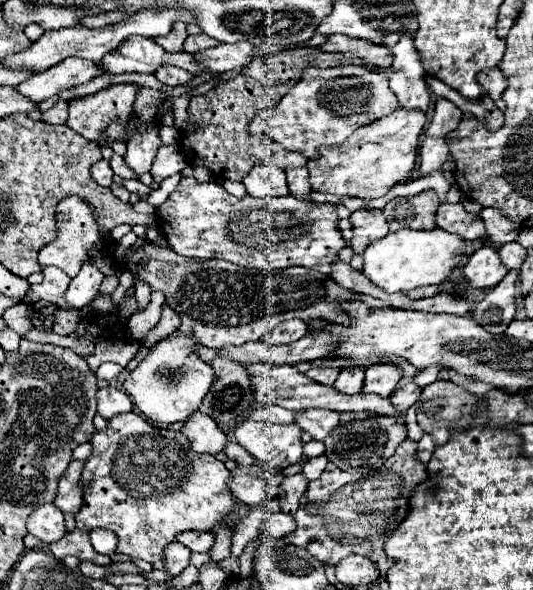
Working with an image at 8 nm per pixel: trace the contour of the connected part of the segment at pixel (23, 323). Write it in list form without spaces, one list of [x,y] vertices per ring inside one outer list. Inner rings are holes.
[[[17,303],[13,309],[9,309],[9,311],[3,315],[7,327],[11,327],[13,331],[17,331],[21,337],[23,337],[27,331],[33,329],[31,319],[27,319],[27,311],[31,311],[29,305],[25,305],[25,303]]]

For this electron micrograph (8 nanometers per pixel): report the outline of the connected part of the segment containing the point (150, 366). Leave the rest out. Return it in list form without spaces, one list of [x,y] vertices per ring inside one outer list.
[[[189,335],[167,337],[151,349],[137,369],[131,371],[131,375],[123,381],[123,389],[141,415],[161,425],[173,425],[183,423],[187,415],[199,409],[201,399],[213,383],[213,369],[197,357],[197,347],[197,341],[189,339]]]

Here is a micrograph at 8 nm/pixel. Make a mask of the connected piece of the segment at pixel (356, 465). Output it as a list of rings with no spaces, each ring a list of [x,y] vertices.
[[[407,383],[399,387],[391,395],[391,403],[399,413],[397,417],[387,417],[377,413],[341,413],[339,425],[331,431],[329,437],[325,437],[327,459],[335,463],[341,471],[349,471],[349,473],[367,473],[367,471],[381,469],[383,463],[395,453],[395,449],[407,439],[405,413],[417,401],[419,395],[421,395],[421,389],[415,383]]]

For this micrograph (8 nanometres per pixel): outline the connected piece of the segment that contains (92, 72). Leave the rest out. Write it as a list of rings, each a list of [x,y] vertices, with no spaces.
[[[69,57],[49,67],[47,71],[31,75],[31,79],[27,79],[25,83],[19,83],[15,91],[33,103],[41,103],[43,99],[49,99],[65,89],[71,89],[81,83],[89,83],[97,75],[103,75],[97,63]]]

